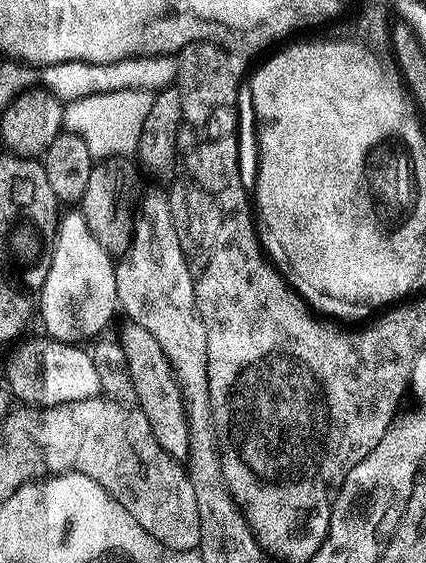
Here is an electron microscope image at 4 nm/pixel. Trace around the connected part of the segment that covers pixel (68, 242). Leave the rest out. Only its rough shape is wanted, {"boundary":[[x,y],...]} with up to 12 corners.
{"boundary":[[59,217],[38,320],[79,345],[117,315],[114,257]]}

